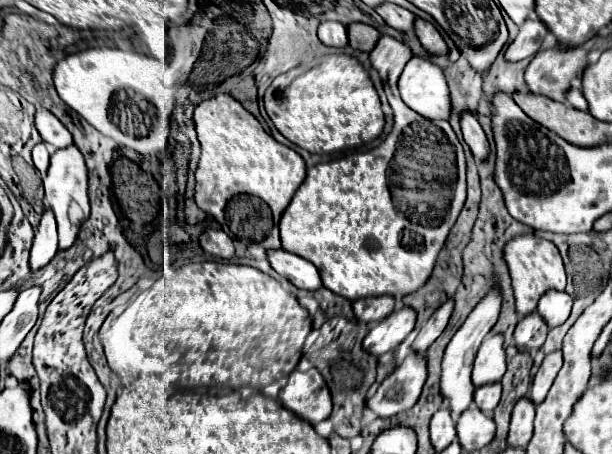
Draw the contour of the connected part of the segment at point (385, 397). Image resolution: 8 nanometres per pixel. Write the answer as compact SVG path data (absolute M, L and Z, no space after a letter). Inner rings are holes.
M412 351L398 369L380 383L378 391L368 399L368 407L378 417L392 417L414 407L426 383L426 363L426 355Z

